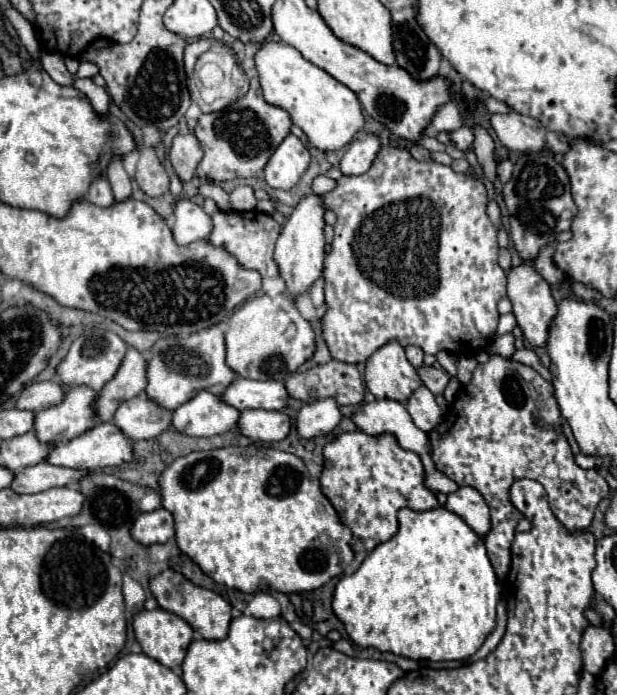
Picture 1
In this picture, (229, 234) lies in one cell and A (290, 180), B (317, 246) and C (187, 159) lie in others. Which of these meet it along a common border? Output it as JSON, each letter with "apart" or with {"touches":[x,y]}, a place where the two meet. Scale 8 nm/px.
{"A":"apart","B":{"touches":[274,249]},"C":"apart"}

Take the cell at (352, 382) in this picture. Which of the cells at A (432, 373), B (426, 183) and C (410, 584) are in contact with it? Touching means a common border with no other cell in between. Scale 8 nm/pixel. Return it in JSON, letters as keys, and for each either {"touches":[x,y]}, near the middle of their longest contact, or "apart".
{"A":"apart","B":{"touches":[344,362]},"C":"apart"}

